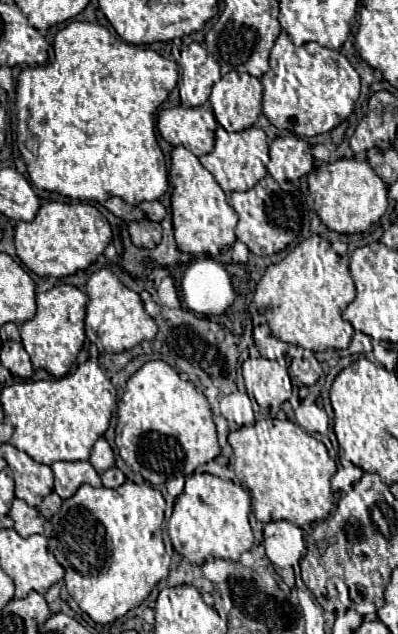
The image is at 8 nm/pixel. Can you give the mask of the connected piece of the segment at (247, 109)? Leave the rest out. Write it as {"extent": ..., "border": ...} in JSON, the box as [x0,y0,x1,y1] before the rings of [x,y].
{"extent":[209,71,263,131],"border":[[[229,71],[213,85],[209,103],[217,123],[225,131],[243,131],[257,121],[261,113],[261,95],[263,87],[257,77]]]}

